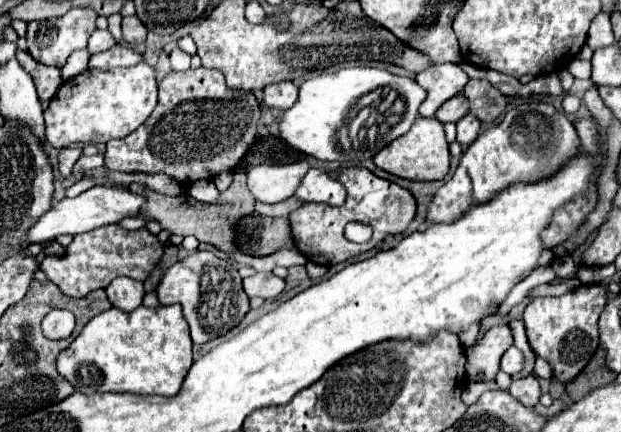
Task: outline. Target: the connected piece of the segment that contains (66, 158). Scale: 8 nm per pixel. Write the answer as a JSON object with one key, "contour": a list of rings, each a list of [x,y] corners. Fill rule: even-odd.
{"contour":[[[63,148],[58,156],[58,168],[64,177],[71,175],[71,168],[76,161],[81,157],[82,149]]]}

